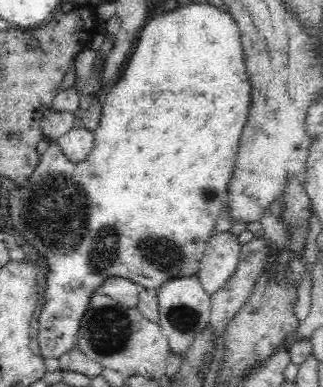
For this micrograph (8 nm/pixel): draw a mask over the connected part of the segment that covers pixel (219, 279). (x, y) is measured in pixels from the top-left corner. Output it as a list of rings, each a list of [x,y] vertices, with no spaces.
[[[218,232],[210,237],[197,273],[206,294],[212,296],[226,287],[237,268],[240,254],[241,244],[231,232]]]

